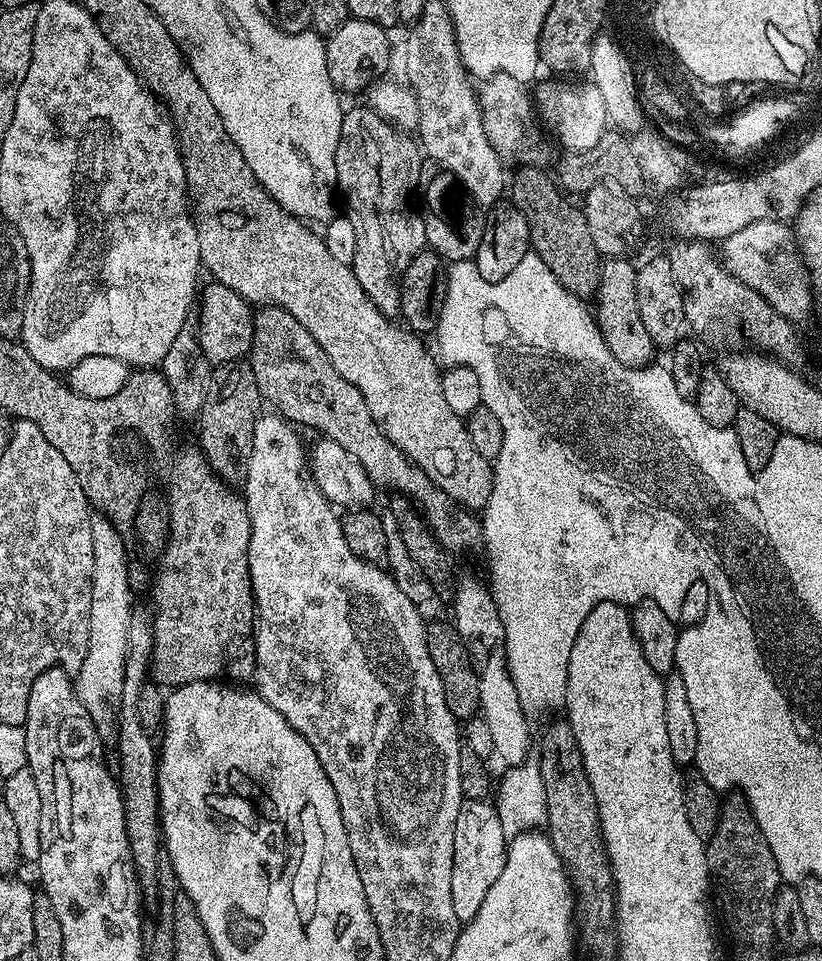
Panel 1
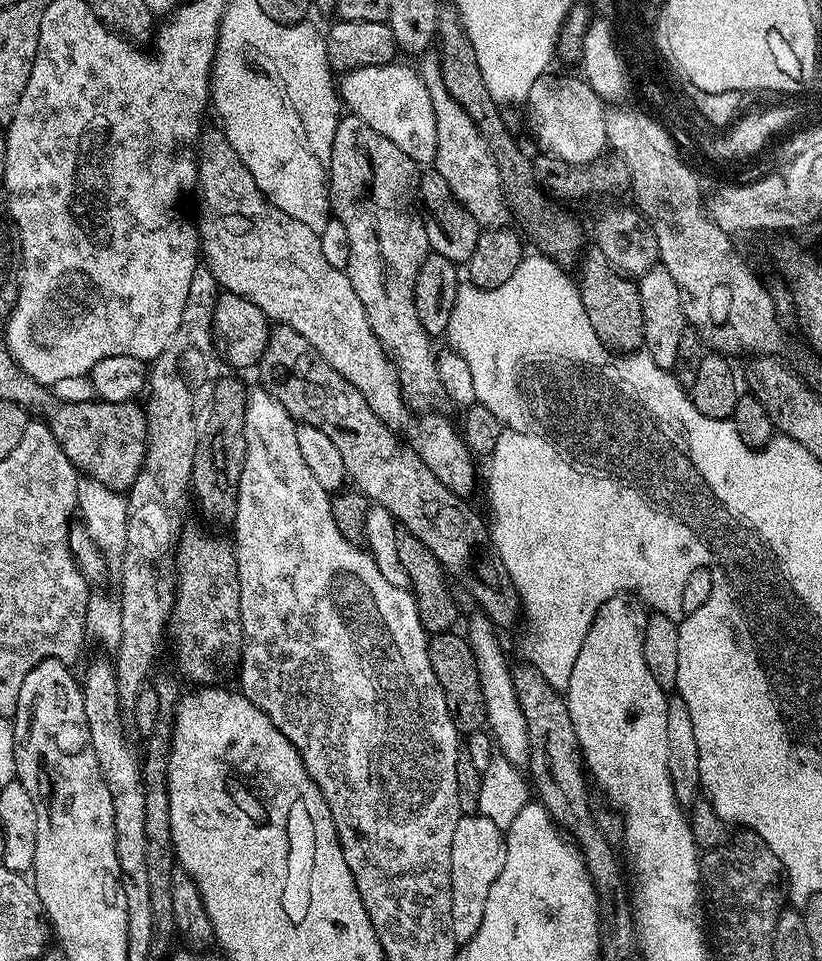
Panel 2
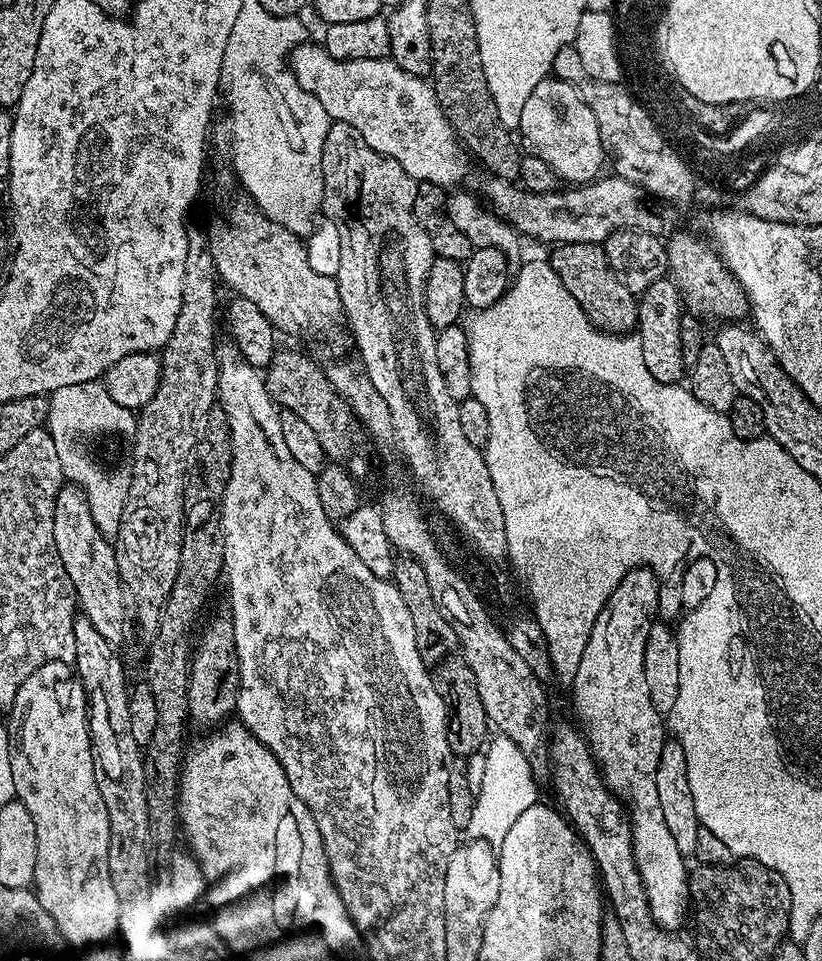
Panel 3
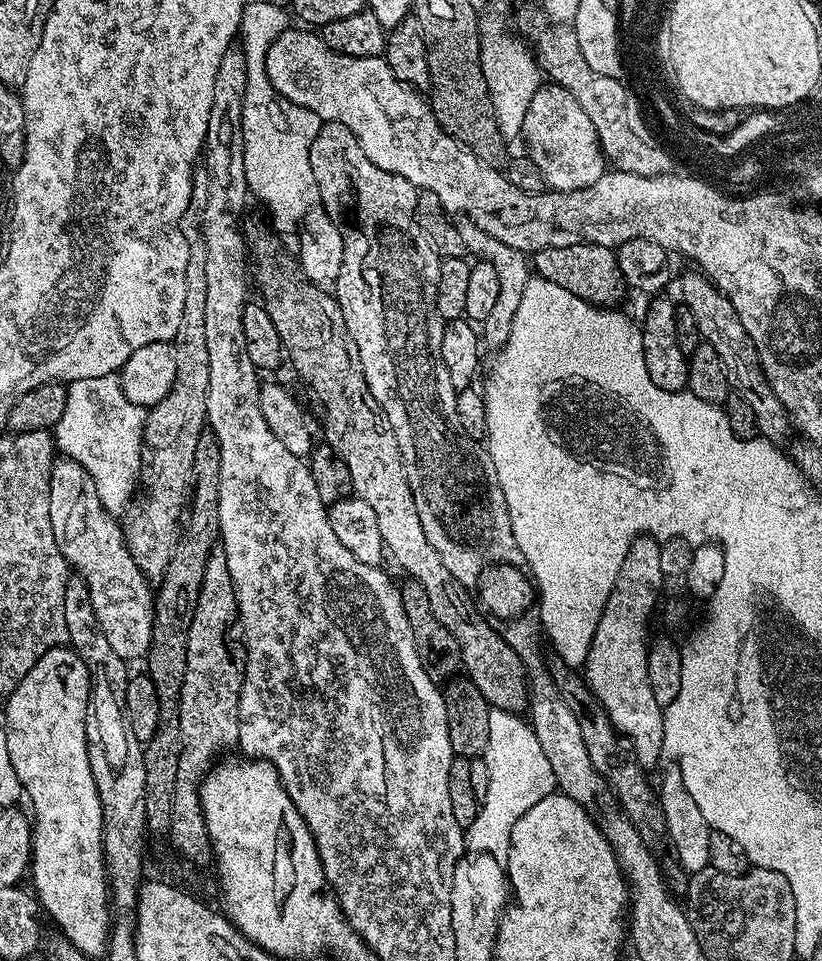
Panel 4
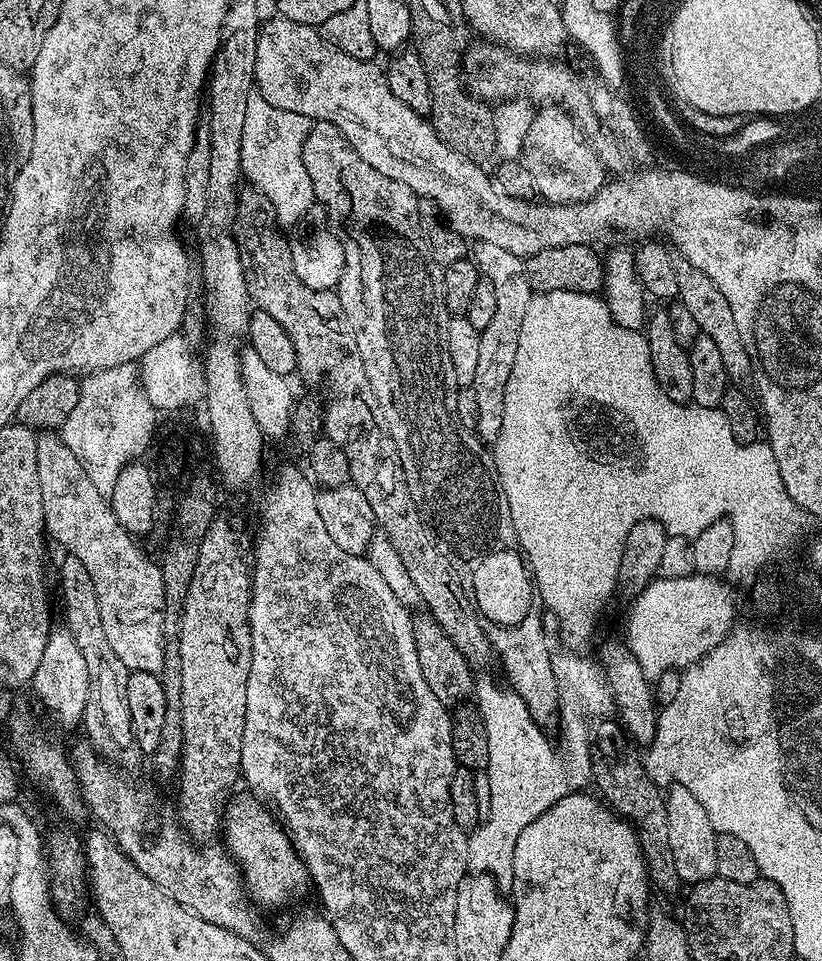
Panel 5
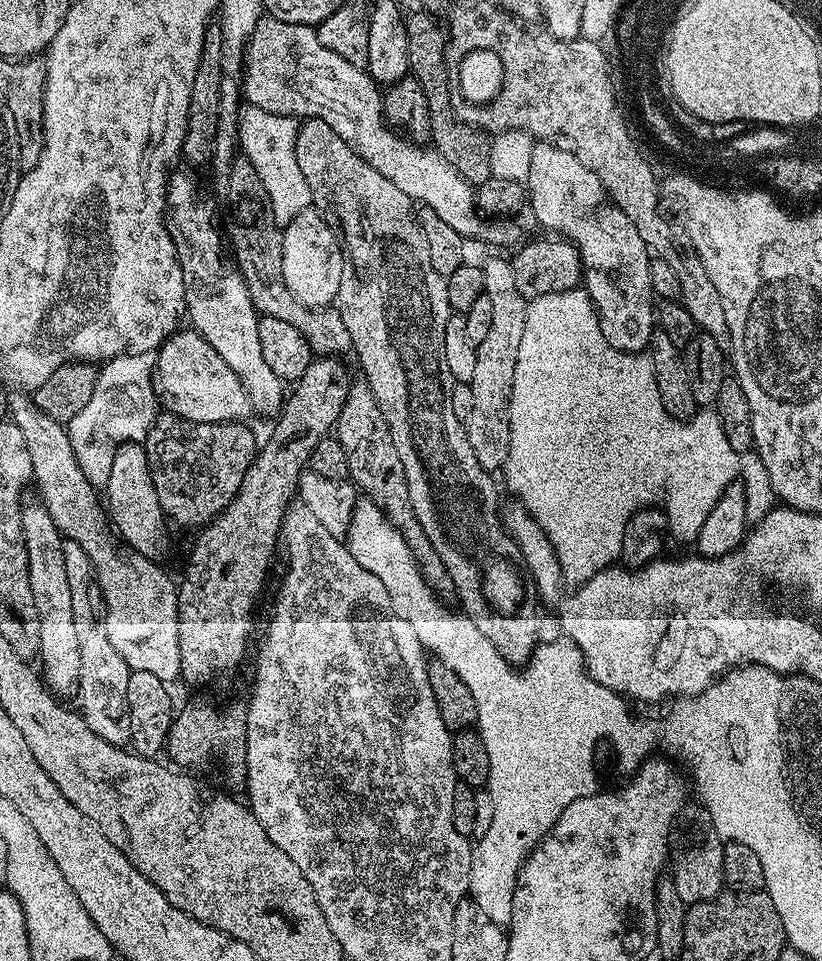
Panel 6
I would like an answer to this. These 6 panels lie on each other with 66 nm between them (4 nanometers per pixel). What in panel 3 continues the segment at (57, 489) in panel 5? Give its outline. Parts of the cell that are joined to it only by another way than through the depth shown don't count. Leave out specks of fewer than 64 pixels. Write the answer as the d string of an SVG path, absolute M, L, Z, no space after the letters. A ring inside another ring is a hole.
M65 483L56 499L54 546L70 578L72 589L76 592L79 611L88 616L90 622L94 622L102 638L106 638L114 646L120 646L132 630L134 632L134 624L130 619L130 600L120 580L113 541L104 536L95 525L88 496L79 483Z

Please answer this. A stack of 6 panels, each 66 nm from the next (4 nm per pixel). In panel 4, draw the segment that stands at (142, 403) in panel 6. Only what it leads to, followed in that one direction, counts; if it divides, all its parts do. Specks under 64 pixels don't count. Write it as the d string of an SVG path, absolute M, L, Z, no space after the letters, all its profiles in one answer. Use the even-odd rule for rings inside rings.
M115 375L103 376L102 378L82 378L81 380L73 380L67 385L68 393L66 394L66 410L62 410L62 418L58 418L54 429L54 444L57 449L60 448L67 459L78 462L86 470L86 474L90 474L90 478L94 478L94 486L98 490L98 498L102 502L102 506L111 516L120 518L125 515L126 509L129 507L130 501L133 499L132 490L137 489L138 477L140 474L140 449L143 446L143 430L146 410L142 406L138 406L134 402L130 402L130 398L126 398L126 394L122 394L122 386L119 379Z

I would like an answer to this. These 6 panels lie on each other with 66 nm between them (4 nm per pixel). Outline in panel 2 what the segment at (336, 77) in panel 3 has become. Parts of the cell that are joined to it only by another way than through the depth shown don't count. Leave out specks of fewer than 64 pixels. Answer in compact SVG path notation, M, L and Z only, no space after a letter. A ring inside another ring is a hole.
M400 63L371 64L345 71L338 80L338 95L343 107L351 115L362 118L370 130L378 130L382 138L390 138L417 165L431 165L436 158L434 106L419 71Z

